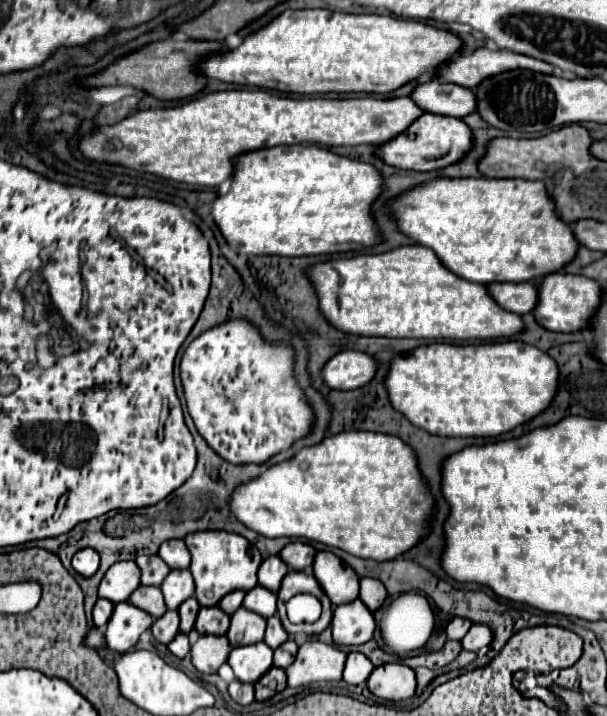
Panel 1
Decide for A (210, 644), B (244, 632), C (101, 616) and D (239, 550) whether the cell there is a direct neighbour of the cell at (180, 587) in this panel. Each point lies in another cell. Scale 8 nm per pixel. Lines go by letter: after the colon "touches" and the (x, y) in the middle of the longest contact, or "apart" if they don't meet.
A: apart
B: apart
C: apart
D: touches (193, 581)

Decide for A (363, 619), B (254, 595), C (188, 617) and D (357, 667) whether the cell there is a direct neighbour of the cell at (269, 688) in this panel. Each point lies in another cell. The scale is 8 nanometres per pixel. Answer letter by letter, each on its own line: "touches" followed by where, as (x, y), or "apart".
A: apart
B: apart
C: apart
D: apart

